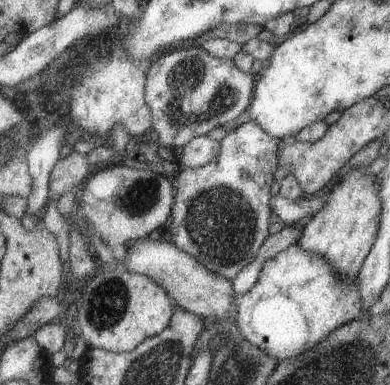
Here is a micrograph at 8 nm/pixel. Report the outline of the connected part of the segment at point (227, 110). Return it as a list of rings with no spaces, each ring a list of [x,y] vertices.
[[[199,45],[158,54],[153,58],[144,86],[156,143],[180,151],[188,141],[235,120],[252,99],[255,77],[242,72],[230,59],[218,59]]]

